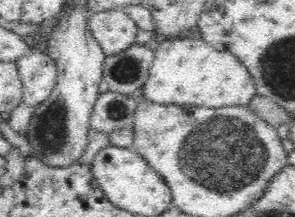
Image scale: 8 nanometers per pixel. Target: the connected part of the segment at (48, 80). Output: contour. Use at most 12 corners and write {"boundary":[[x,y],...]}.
{"boundary":[[32,49],[16,62],[22,102],[35,108],[54,90],[58,65]]}

